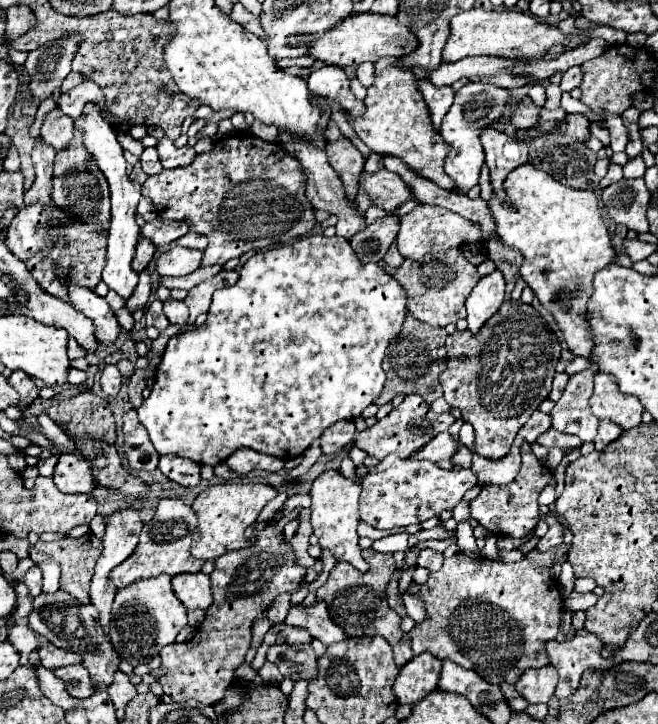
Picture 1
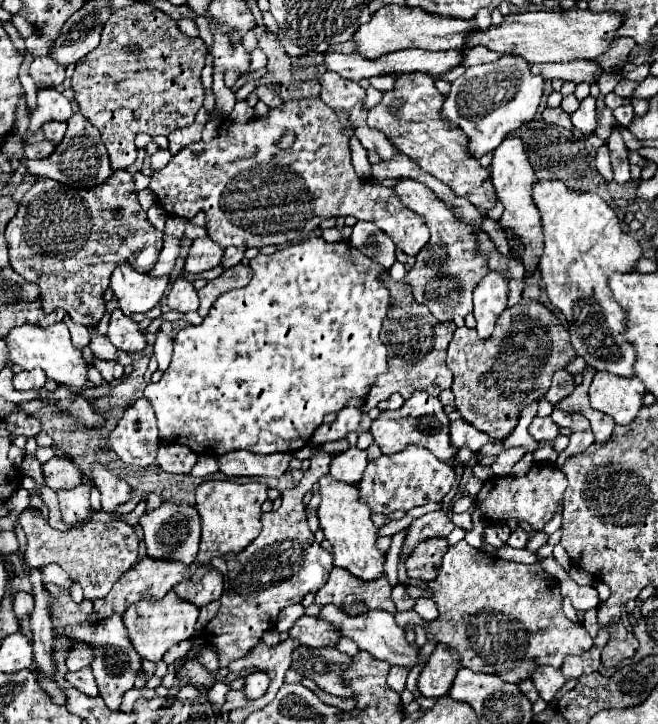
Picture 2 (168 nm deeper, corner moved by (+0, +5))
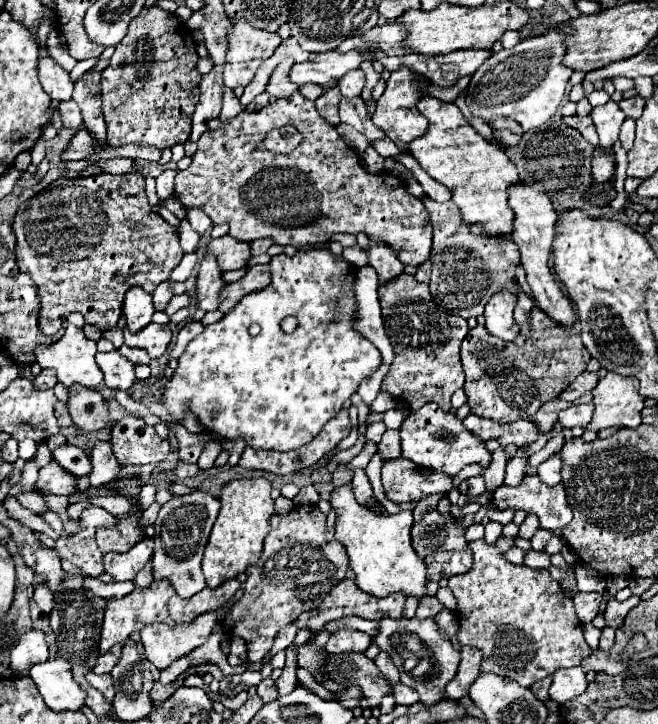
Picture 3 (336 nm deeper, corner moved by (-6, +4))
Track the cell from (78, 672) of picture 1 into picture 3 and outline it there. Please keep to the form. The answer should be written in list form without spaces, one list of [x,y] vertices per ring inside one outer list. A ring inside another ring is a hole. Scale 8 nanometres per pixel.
[[[90,672],[86,680],[90,682],[90,686],[94,686],[96,690],[100,690],[108,700],[114,698],[114,684],[112,684],[112,676],[110,676],[110,674],[102,674],[102,676],[98,676],[98,674]]]

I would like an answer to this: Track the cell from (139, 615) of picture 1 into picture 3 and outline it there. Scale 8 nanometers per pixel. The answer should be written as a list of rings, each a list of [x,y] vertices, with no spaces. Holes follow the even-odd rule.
[[[216,612],[202,614],[196,622],[188,626],[176,624],[170,628],[168,624],[152,624],[140,630],[140,640],[144,644],[144,654],[156,670],[166,670],[174,660],[190,654],[194,648],[202,646],[218,624]]]

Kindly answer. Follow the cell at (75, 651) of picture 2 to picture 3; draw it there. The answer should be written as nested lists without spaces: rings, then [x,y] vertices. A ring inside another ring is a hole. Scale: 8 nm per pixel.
[[[112,646],[112,650],[108,650],[108,654],[104,654],[104,656],[98,658],[98,662],[92,668],[92,672],[96,672],[96,674],[110,672],[114,668],[114,664],[120,660],[120,654],[122,654],[122,646]]]

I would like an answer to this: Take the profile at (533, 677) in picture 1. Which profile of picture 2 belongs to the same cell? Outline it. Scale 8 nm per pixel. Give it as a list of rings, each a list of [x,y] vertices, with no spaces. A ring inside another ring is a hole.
[[[550,665],[538,667],[538,669],[532,673],[530,679],[532,679],[534,687],[538,689],[538,693],[540,693],[540,697],[542,697],[544,701],[552,701],[554,695],[556,695],[556,691],[566,683],[566,679],[562,677],[560,669],[554,669],[554,667],[550,667]]]

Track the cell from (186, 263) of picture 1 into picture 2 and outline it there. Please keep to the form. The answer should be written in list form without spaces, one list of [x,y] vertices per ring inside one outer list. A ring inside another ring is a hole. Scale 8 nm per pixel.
[[[210,237],[194,239],[190,245],[190,251],[188,251],[188,257],[184,261],[184,271],[190,271],[190,273],[208,271],[208,269],[220,265],[222,253],[224,253],[224,249],[220,245],[216,245]]]

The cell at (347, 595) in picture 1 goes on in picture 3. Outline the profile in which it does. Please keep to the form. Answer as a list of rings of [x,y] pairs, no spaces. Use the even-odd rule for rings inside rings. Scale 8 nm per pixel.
[[[348,570],[348,576],[344,582],[338,582],[328,598],[312,612],[310,620],[306,622],[306,628],[310,632],[320,632],[328,622],[340,620],[344,616],[360,616],[368,620],[382,620],[382,618],[400,618],[404,612],[404,596],[392,594],[392,598],[372,598],[370,594],[364,594],[356,582],[352,572]]]

